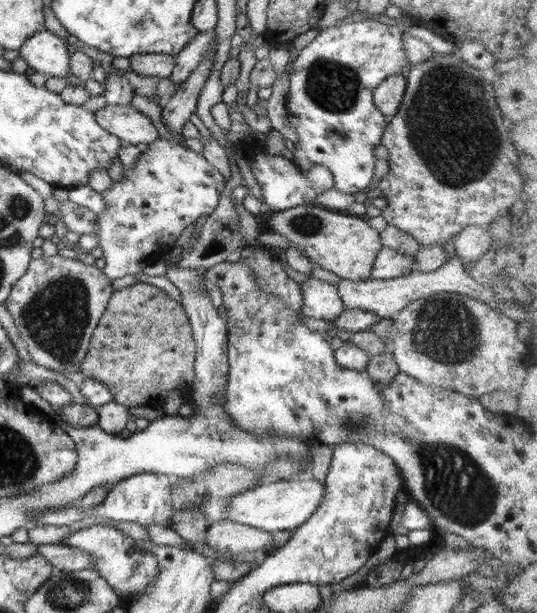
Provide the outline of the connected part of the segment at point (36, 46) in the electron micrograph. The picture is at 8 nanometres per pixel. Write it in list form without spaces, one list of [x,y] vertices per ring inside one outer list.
[[[45,29],[26,39],[18,52],[20,58],[36,72],[66,79],[72,75],[69,69],[70,55],[66,47],[65,40]]]

